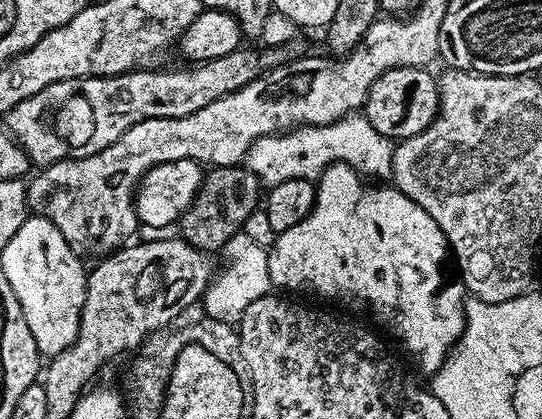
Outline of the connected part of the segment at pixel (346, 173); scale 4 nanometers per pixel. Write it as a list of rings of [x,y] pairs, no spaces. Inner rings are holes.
[[[334,162],[326,168],[321,177],[316,179],[317,197],[313,199],[313,204],[309,208],[309,213],[305,215],[303,220],[299,220],[299,224],[295,224],[295,228],[287,228],[287,232],[283,232],[273,241],[273,245],[268,247],[269,252],[269,280],[274,287],[282,286],[285,290],[306,290],[309,294],[333,294],[333,298],[337,302],[354,302],[357,306],[369,310],[369,314],[386,330],[389,334],[394,334],[401,341],[401,346],[417,361],[417,366],[426,376],[436,374],[437,369],[445,363],[445,358],[449,355],[449,351],[457,345],[457,341],[461,338],[461,333],[465,330],[465,304],[467,301],[467,291],[456,277],[449,278],[449,274],[445,271],[445,261],[450,261],[451,251],[448,242],[445,241],[443,232],[439,228],[439,224],[435,224],[435,220],[431,220],[429,213],[423,208],[419,208],[419,204],[415,204],[415,200],[409,197],[389,184],[373,184],[369,191],[365,194],[366,179],[362,177],[358,171],[345,162]]]

